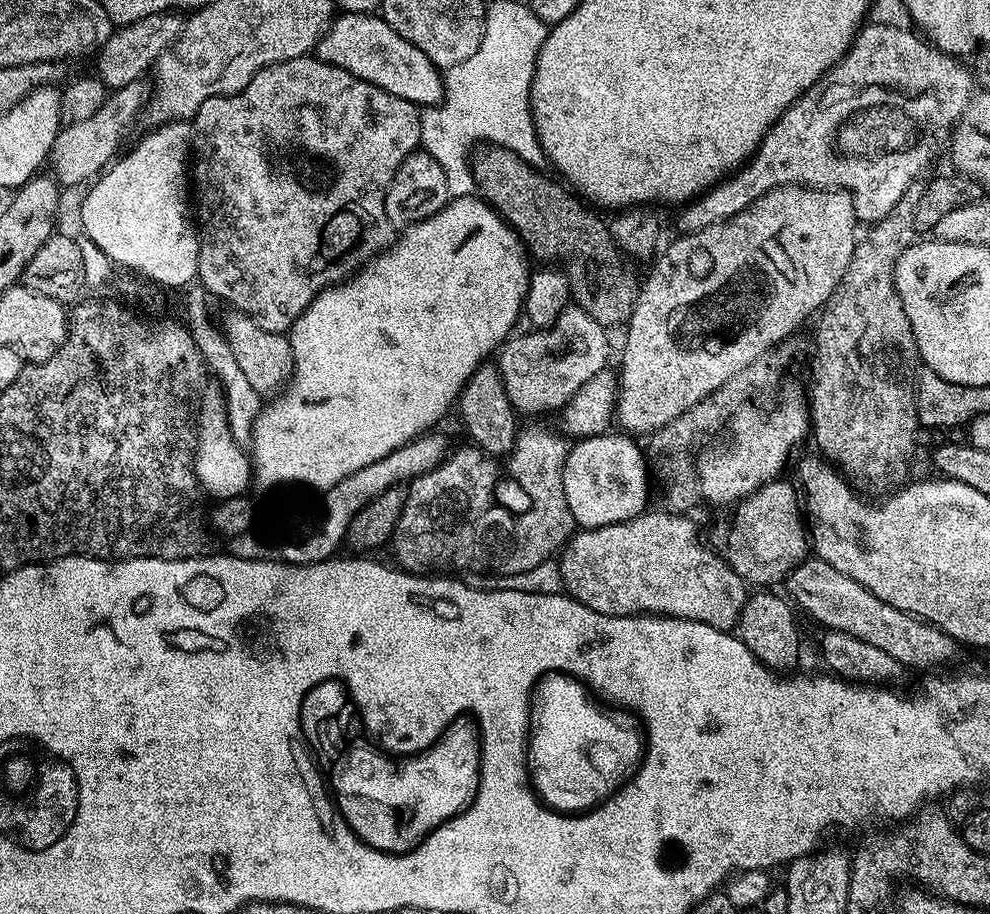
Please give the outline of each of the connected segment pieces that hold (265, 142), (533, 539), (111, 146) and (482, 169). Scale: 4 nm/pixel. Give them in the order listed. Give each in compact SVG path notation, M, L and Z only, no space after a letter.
M309 54L258 70L258 74L250 78L246 87L233 96L215 96L202 102L190 123L190 160L194 165L194 188L200 191L200 257L196 267L199 283L209 297L217 296L235 311L245 312L254 322L258 322L258 326L262 326L262 330L287 333L319 292L331 288L333 284L344 283L349 276L360 271L369 260L379 256L393 243L394 229L386 218L384 199L398 166L402 166L404 159L421 147L420 112L417 105L342 70L336 64L327 64Z
M532 424L529 428L521 427L516 434L516 441L510 455L503 461L496 458L485 458L480 448L460 448L451 453L437 468L431 468L421 476L415 476L407 485L404 505L402 506L402 518L398 518L398 526L390 541L390 548L396 551L395 563L405 572L413 574L463 574L477 572L483 576L505 576L506 574L522 574L522 570L534 570L542 562L553 559L554 554L559 553L564 545L572 539L574 529L577 527L574 518L570 514L570 506L566 506L566 490L562 490L562 470L568 457L569 441L559 431L551 432L544 424Z
M138 79L109 91L106 102L102 102L98 114L82 122L65 124L61 127L59 134L54 138L50 157L50 172L55 176L57 184L65 189L72 188L75 184L87 185L95 181L117 159L121 151L120 143L123 142L128 127L135 120L141 119L144 109L148 106L150 88L147 83L145 85L144 83L143 79Z
M477 147L471 153L470 167L473 185L481 188L487 203L516 229L516 235L533 257L536 255L540 262L564 260L562 271L568 280L571 303L593 316L605 329L612 330L615 324L627 325L642 280L613 243L607 223L600 221L597 213L585 207L563 183L551 184L533 165L510 150Z

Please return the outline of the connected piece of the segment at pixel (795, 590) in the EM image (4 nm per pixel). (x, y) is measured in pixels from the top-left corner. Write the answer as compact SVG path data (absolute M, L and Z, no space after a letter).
M819 558L803 560L798 567L788 573L786 577L787 584L789 592L787 592L787 595L790 597L791 603L797 609L800 607L810 619L817 620L821 629L842 630L842 634L850 634L862 642L870 642L870 646L882 650L885 654L890 654L890 658L894 658L899 664L904 665L905 669L939 669L936 668L939 664L946 663L958 651L956 641L951 640L945 632L933 627L932 624L924 623L923 620L917 620L916 617L905 612L894 610L894 606L883 604L878 598L874 598L874 594L870 590L858 586L858 582L854 582L854 578L842 574L842 570L834 570L834 566L830 566L825 560Z

